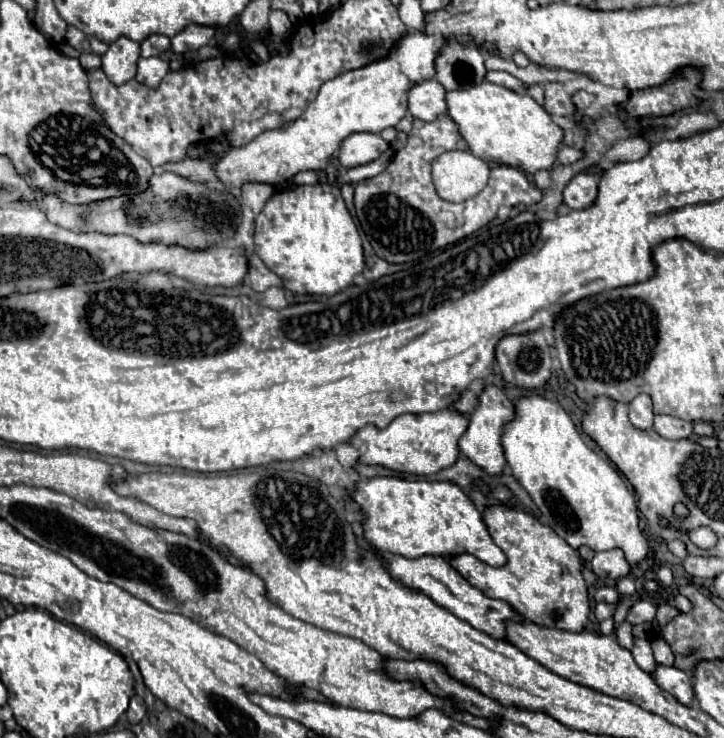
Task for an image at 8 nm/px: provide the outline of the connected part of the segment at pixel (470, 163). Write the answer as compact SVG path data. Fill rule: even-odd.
M470 150L446 152L432 164L436 192L448 202L462 202L476 196L488 182L490 166Z

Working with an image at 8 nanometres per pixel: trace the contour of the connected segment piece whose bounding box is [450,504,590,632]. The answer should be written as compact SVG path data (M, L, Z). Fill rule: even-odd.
M502 504L488 506L484 522L496 546L500 546L506 554L508 564L502 568L492 568L470 554L454 556L450 564L484 596L504 600L524 620L548 628L582 632L588 622L590 602L580 572L582 564L578 552L566 544L566 540L562 540L550 526L538 522L534 516L518 508L506 508Z

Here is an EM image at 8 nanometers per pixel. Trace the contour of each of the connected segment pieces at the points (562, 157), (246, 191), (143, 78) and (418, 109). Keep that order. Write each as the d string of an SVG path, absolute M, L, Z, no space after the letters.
M562 146L562 148L558 150L558 154L556 154L556 162L558 162L558 164L572 164L572 162L576 162L580 156L582 156L582 150L572 148L572 146Z
M246 184L246 188L242 188L242 200L254 214L258 214L264 208L266 200L272 194L274 194L274 188L268 184Z
M158 56L140 58L137 64L136 80L150 86L150 88L158 88L158 84L168 74L168 70L170 70L168 62Z
M426 80L422 84L416 84L408 92L408 112L418 120L430 122L446 112L444 94L446 90L438 80Z

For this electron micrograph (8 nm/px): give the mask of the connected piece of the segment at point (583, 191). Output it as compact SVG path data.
M580 172L564 188L564 204L572 210L590 208L598 196L598 178L588 172Z

